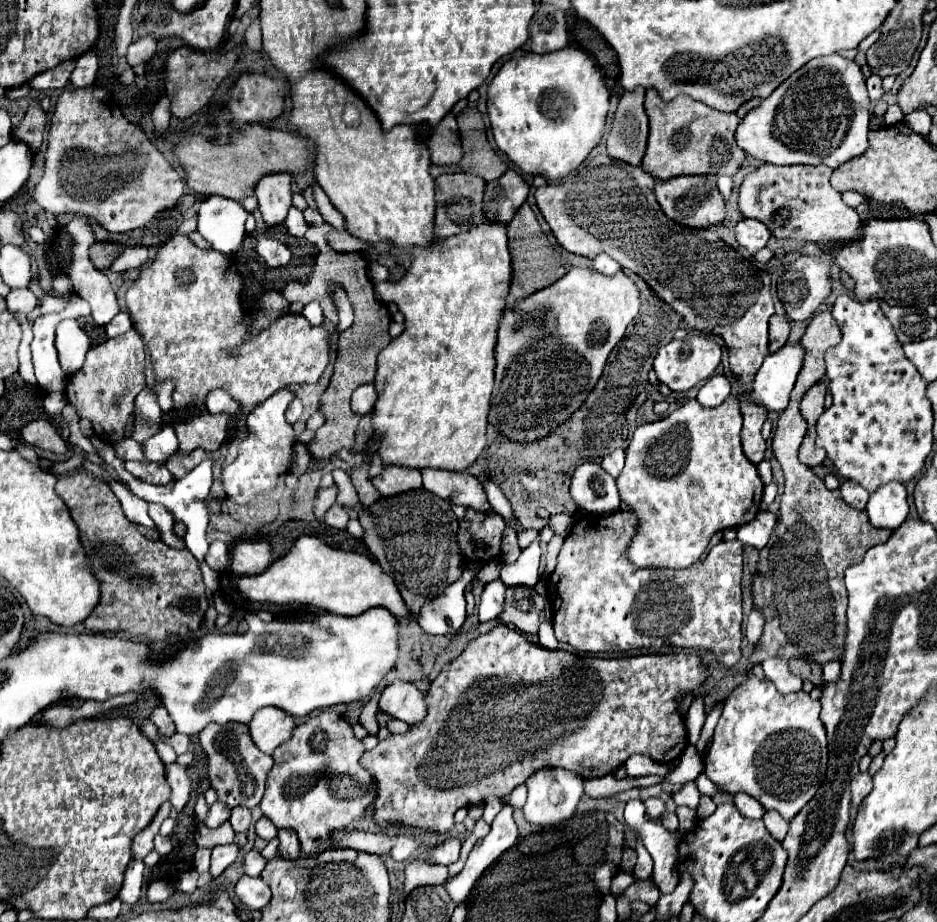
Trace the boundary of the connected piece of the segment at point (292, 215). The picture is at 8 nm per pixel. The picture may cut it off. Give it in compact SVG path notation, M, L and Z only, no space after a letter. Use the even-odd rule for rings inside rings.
M291 206L289 212L287 212L285 226L287 226L287 230L289 230L291 236L303 236L305 230L307 230L307 222L303 220L303 212L299 208Z

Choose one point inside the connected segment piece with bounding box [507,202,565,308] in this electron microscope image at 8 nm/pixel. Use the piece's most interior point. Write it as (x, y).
(536, 264)

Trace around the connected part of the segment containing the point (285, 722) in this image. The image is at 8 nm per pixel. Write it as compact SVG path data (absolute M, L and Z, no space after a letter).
M261 708L249 722L251 738L265 754L273 754L277 746L291 738L295 726L295 718L287 716L287 712L283 712L281 708Z

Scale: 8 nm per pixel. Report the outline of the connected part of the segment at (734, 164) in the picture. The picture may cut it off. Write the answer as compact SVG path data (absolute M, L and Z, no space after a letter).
M655 88L647 90L645 112L649 116L649 142L641 168L653 178L667 180L681 174L727 174L733 176L745 152L735 144L733 132L739 124L737 114L723 114L681 94L673 102L665 102Z

